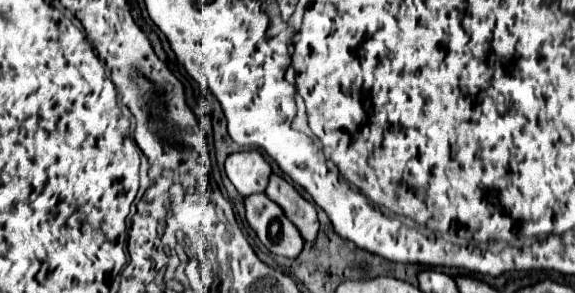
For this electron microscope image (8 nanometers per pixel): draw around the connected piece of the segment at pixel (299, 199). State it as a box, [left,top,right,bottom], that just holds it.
[266,175,320,243]

